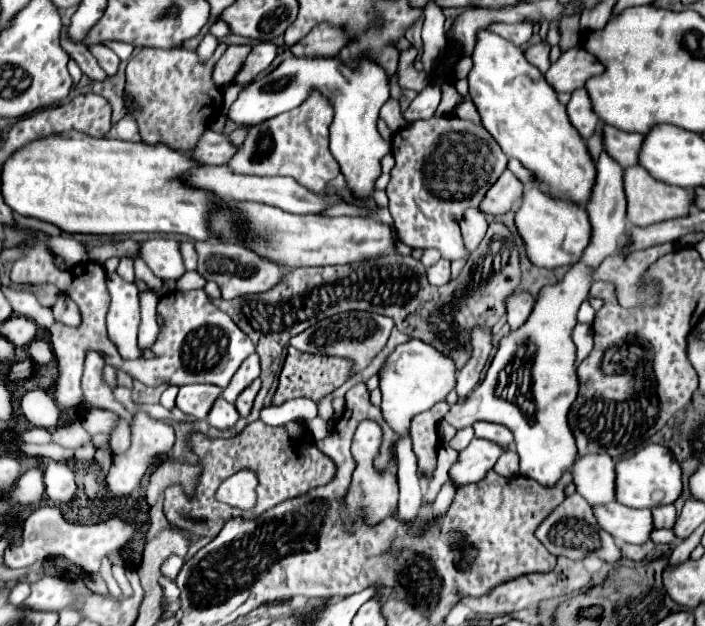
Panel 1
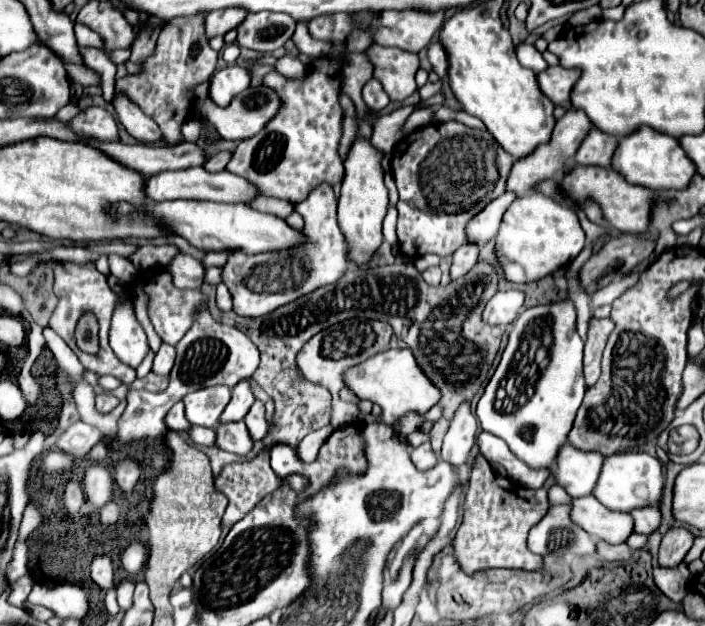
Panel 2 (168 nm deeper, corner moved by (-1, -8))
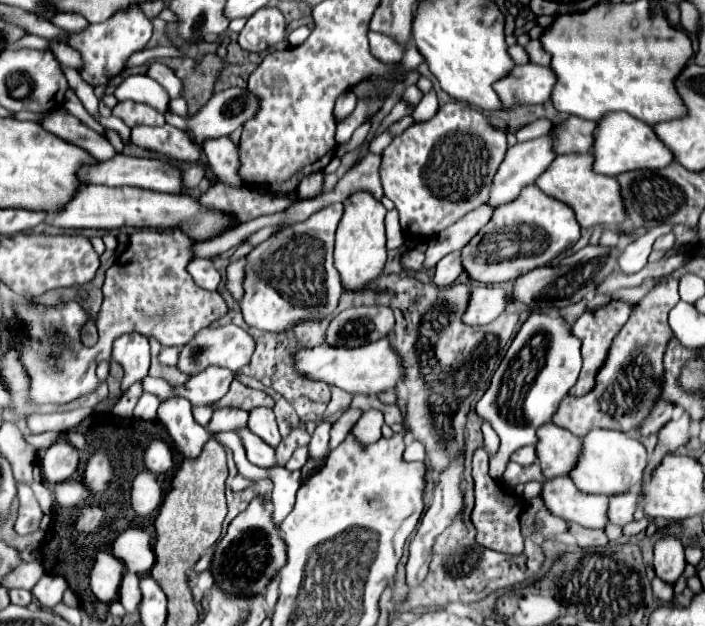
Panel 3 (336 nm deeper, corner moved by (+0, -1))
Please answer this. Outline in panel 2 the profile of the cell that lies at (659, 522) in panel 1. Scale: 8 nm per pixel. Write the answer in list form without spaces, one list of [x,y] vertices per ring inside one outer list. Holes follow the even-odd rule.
[[[645,506],[645,508],[635,508],[629,512],[633,516],[633,532],[639,534],[651,534],[657,530],[661,522],[661,512],[655,506]]]

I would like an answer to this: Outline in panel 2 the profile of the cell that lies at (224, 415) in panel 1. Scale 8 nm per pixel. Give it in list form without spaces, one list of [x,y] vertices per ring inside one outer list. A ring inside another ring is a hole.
[[[245,422],[219,424],[217,426],[217,446],[233,454],[247,456],[253,450],[253,440],[249,436]]]

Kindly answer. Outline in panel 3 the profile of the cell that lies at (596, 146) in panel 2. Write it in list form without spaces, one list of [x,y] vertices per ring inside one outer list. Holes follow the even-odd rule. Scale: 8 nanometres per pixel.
[[[568,117],[564,123],[554,125],[554,151],[560,153],[592,153],[594,131],[598,123],[582,117]]]

